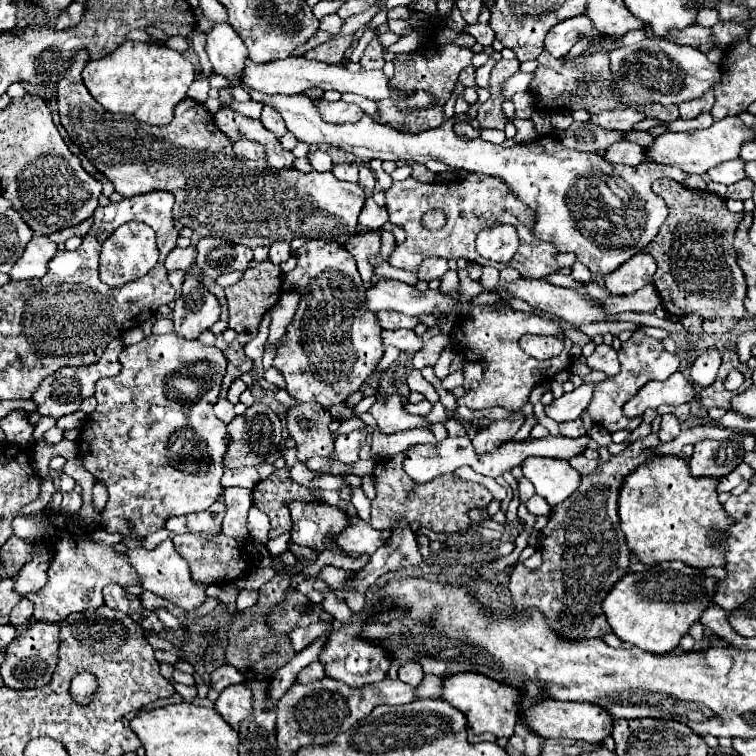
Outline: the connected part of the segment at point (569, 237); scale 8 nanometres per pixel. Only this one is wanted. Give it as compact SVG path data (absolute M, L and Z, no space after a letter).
M247 90L251 100L275 108L281 118L287 124L287 130L305 144L317 144L317 146L337 146L339 150L357 156L363 162L369 162L373 158L379 160L395 160L395 162L427 162L427 160L439 160L455 170L467 170L467 172L477 172L477 174L493 174L499 176L507 182L507 186L537 214L537 222L533 226L533 234L539 240L555 244L559 252L573 252L577 260L585 266L591 268L597 276L605 276L613 270L617 270L621 264L625 264L629 258L633 258L637 252L641 252L659 232L661 224L667 218L667 206L663 198L653 194L651 184L657 178L673 178L673 180L685 180L687 174L681 172L679 168L665 166L665 164L653 164L653 162L643 162L639 166L623 166L623 164L609 164L601 156L593 152L577 152L565 148L557 136L539 136L531 144L517 144L511 148L503 148L491 142L485 142L481 138L477 140L461 140L453 126L455 126L455 116L451 116L443 126L425 130L419 134L403 134L399 130L381 126L371 120L369 114L363 114L363 118L355 124L341 124L333 126L327 124L319 114L313 104L313 100L305 94L293 94L293 96L281 96L281 94L261 94Z

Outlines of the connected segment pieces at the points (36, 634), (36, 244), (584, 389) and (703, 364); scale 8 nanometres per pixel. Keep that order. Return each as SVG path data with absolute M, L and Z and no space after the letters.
M35 622L29 626L23 636L19 636L7 652L7 658L1 666L1 678L7 688L39 688L51 682L53 670L57 668L59 658L59 624Z
M35 236L25 248L23 256L13 264L9 278L11 280L31 280L43 278L47 274L47 264L55 256L57 244L49 242L45 236Z
M581 384L571 394L563 394L561 398L555 398L549 406L545 406L545 414L555 422L577 420L581 412L589 406L591 396L593 396L593 384Z
M709 350L709 352L701 354L701 356L693 362L691 380L693 380L697 386L705 388L705 386L709 386L709 384L715 380L715 376L717 376L717 372L719 372L719 366L721 366L721 354L719 354L717 350Z

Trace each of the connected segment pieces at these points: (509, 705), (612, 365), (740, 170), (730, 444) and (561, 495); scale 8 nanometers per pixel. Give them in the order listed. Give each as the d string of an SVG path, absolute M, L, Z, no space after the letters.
M465 672L465 674L455 674L443 680L441 684L441 700L449 702L453 708L465 714L467 726L473 730L473 734L483 734L491 732L497 738L511 738L513 736L513 726L519 714L519 696L521 692L513 686L493 682L487 676L475 674L475 672Z
M599 344L595 348L595 352L587 358L587 366L591 370L601 370L607 376L615 376L621 370L615 348L613 346L607 346L607 344Z
M735 158L735 160L729 160L729 162L723 162L719 166L715 166L713 170L707 172L711 176L711 180L719 182L719 184L725 184L725 186L731 186L745 176L745 162L741 158Z
M701 440L695 444L693 456L689 458L691 474L721 478L735 470L745 456L745 448L735 440Z
M527 458L523 464L523 474L533 482L535 492L543 496L551 508L567 500L581 484L581 474L569 466L567 460L555 458Z

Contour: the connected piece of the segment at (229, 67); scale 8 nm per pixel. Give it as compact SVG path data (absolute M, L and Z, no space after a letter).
M215 24L207 34L205 52L213 64L213 74L225 76L231 84L241 78L241 70L245 70L247 48L235 30L229 24Z

